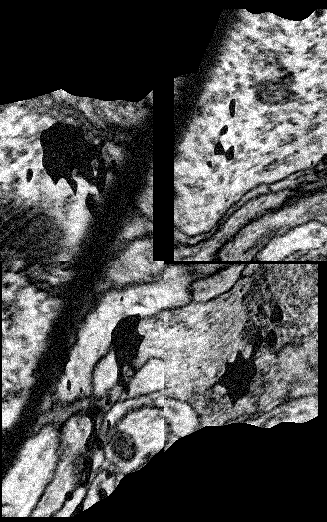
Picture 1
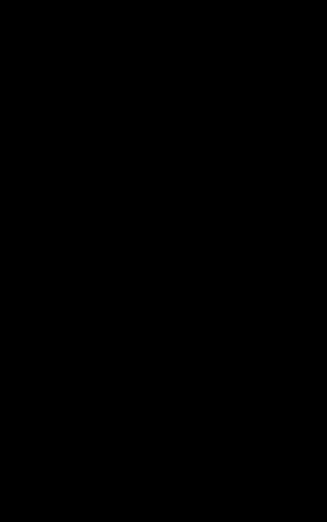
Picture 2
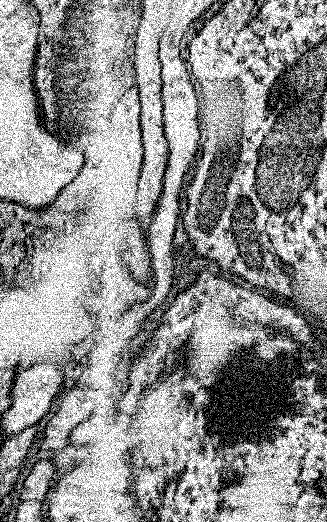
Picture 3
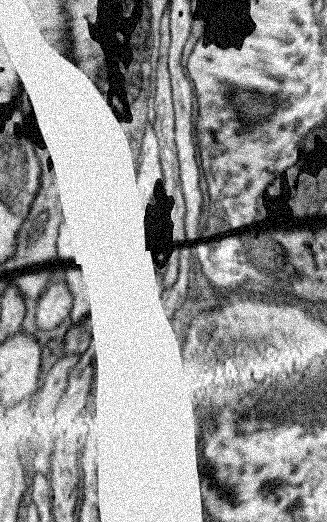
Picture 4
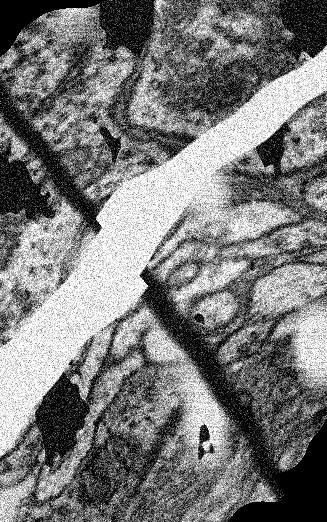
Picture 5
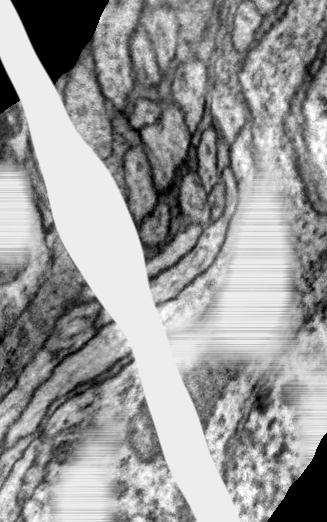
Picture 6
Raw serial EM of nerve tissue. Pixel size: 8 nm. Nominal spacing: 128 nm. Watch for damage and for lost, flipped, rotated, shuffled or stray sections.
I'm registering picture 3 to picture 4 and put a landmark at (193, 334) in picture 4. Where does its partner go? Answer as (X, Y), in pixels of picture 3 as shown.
(176, 349)

